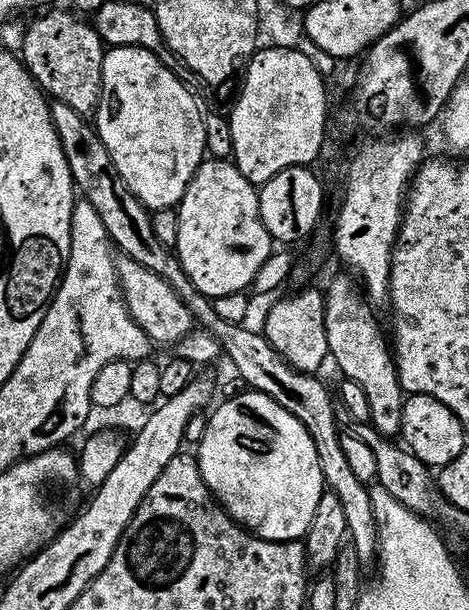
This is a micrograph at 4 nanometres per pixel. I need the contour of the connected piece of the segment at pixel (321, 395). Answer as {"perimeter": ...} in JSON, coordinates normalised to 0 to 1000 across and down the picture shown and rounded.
{"perimeter":[[[111,164],[111,198],[115,213],[128,228],[132,246],[141,252],[141,269],[149,272],[154,298],[162,303],[168,320],[200,344],[209,344],[209,357],[217,357],[217,370],[226,370],[226,384],[237,390],[241,402],[262,418],[286,423],[311,443],[328,443],[350,461],[375,477],[375,485],[388,489],[388,495],[405,508],[412,526],[424,536],[437,538],[456,554],[465,554],[475,582],[486,584],[495,603],[522,623],[527,634],[539,643],[565,643],[593,666],[618,672],[644,698],[661,711],[670,725],[670,738],[678,744],[678,764],[687,770],[687,784],[697,805],[721,810],[729,821],[729,836],[738,841],[738,862],[742,864],[740,884],[751,885],[755,910],[770,921],[800,920],[806,911],[806,867],[797,856],[797,836],[793,834],[793,808],[787,795],[770,790],[746,772],[746,762],[738,757],[738,743],[729,739],[725,723],[729,703],[716,697],[719,664],[712,649],[699,644],[699,636],[680,621],[680,615],[663,610],[638,610],[627,607],[576,567],[576,561],[563,552],[561,543],[535,544],[520,531],[484,531],[456,508],[452,492],[433,485],[405,462],[405,456],[388,443],[382,423],[360,402],[348,400],[324,369],[324,348],[307,339],[307,333],[288,321],[260,298],[252,285],[252,272],[243,272],[243,259],[235,259],[235,246],[226,246],[217,226],[209,226],[205,205],[190,192],[166,187],[149,174],[132,167]]]}

